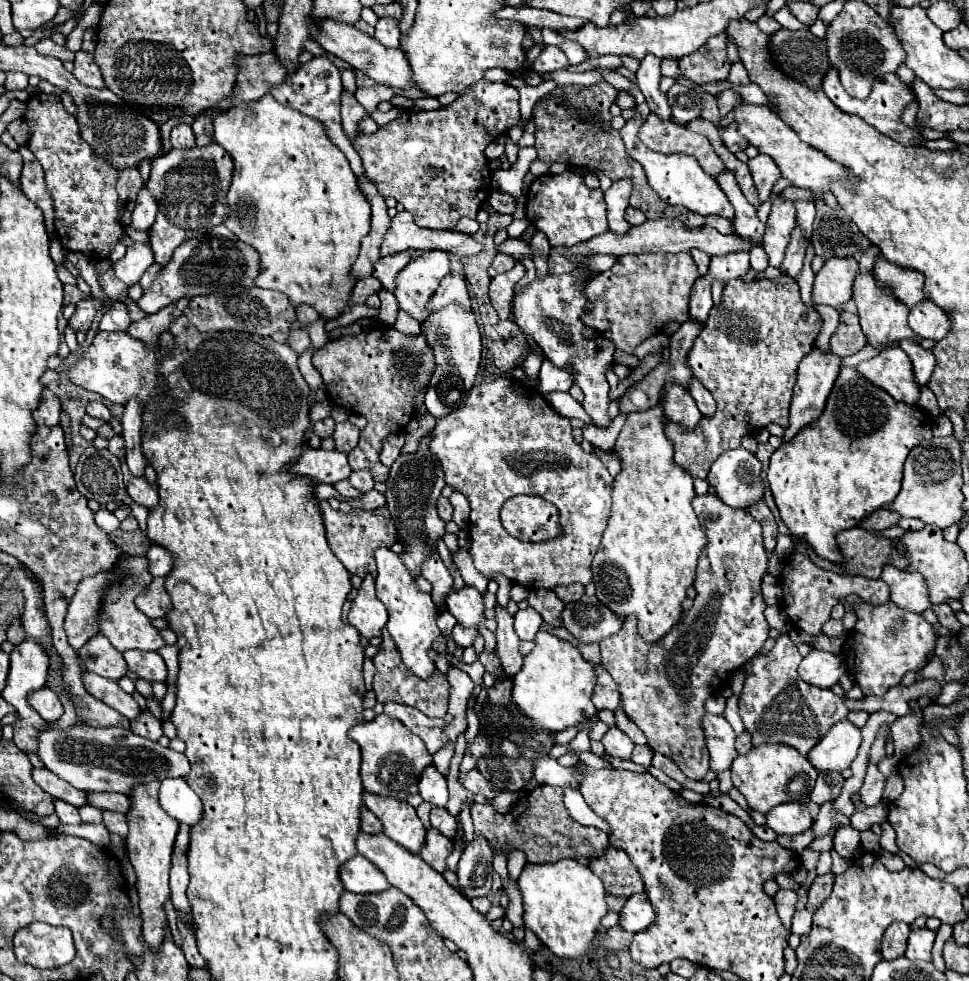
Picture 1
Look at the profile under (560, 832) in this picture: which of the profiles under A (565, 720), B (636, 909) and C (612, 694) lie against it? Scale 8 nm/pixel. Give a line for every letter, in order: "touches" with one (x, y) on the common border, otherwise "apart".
A: apart
B: apart
C: apart

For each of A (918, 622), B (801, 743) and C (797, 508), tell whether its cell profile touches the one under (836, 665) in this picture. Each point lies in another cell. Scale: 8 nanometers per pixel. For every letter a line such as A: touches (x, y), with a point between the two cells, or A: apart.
A: touches (843, 662)
B: touches (807, 682)
C: apart

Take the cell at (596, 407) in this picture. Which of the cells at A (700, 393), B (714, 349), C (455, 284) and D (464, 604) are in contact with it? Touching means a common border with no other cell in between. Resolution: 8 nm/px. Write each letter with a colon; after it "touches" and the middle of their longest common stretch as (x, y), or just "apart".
A: apart
B: apart
C: apart
D: apart

